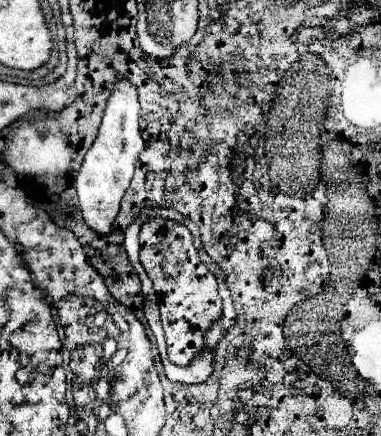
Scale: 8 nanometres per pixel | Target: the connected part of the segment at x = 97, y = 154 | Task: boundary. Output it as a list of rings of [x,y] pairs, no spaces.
[[[116,74],[112,84],[110,98],[106,102],[104,118],[98,130],[98,136],[92,148],[86,152],[80,174],[76,178],[78,202],[84,216],[84,222],[96,230],[98,234],[108,234],[110,226],[120,210],[120,200],[130,186],[134,176],[134,166],[144,150],[144,140],[140,136],[140,104],[138,104],[138,90],[136,86],[122,74]]]

